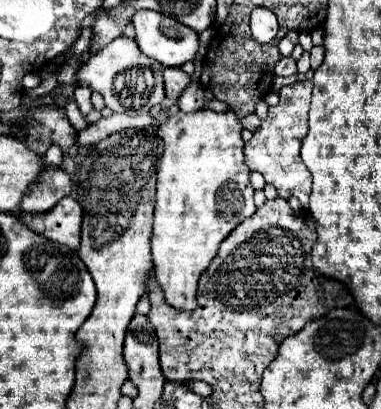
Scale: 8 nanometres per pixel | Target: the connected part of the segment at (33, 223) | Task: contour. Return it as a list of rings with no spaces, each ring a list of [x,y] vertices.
[[[64,197],[54,209],[40,215],[24,215],[16,211],[16,215],[28,225],[34,233],[54,241],[62,243],[70,249],[78,249],[80,245],[80,221],[82,221],[82,209],[72,197]]]

